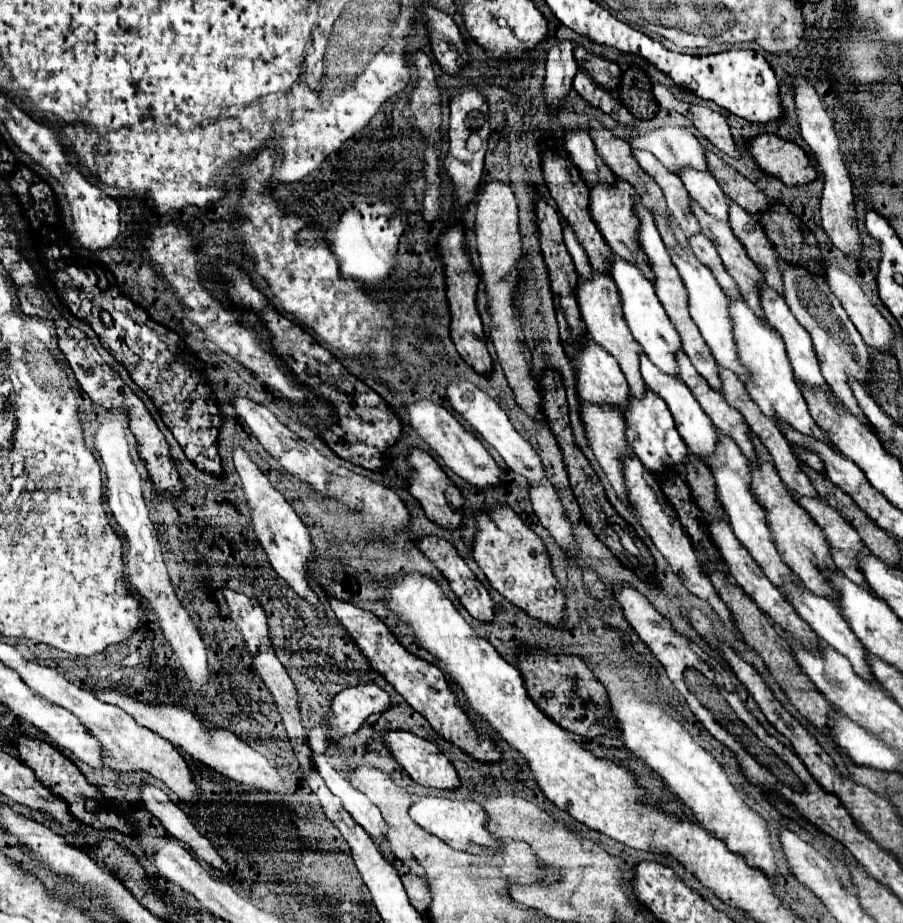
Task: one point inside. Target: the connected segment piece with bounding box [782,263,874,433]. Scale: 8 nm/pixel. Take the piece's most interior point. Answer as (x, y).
(842, 354)

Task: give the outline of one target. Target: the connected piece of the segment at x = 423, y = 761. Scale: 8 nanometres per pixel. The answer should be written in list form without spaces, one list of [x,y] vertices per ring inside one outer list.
[[[388,731],[384,735],[384,743],[416,783],[434,789],[458,789],[460,781],[454,765],[438,751],[434,743],[412,733],[394,731]]]

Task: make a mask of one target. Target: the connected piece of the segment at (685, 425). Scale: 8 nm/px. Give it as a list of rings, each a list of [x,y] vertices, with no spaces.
[[[644,353],[640,357],[640,371],[642,371],[642,377],[644,377],[648,389],[652,389],[658,397],[662,397],[666,401],[666,405],[668,405],[674,421],[676,421],[676,429],[682,435],[682,439],[688,445],[688,449],[692,451],[692,455],[698,455],[702,461],[706,461],[710,457],[710,453],[714,453],[714,445],[718,443],[718,437],[716,437],[716,429],[710,423],[710,417],[702,411],[698,401],[690,393],[690,389],[680,379],[662,373],[656,365],[650,363],[650,359]]]

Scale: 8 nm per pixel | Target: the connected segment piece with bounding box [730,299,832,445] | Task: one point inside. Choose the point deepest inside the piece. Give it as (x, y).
(773, 387)

